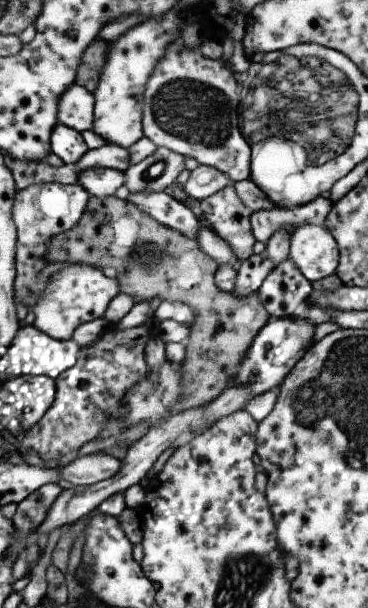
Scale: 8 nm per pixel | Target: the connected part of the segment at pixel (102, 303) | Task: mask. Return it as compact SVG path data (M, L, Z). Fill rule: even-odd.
M78 264L70 270L59 270L48 281L36 303L29 308L34 314L32 326L49 338L69 340L77 326L91 319L103 317L108 302L119 293L118 282L117 285L112 283L112 277L111 272L99 268L80 268Z

